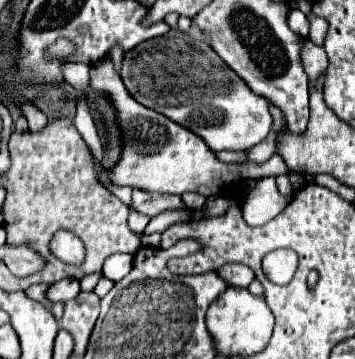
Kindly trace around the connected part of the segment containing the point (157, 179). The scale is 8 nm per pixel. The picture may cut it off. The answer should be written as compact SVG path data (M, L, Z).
M110 55L102 57L98 65L90 65L90 89L96 93L104 93L114 111L116 121L120 129L120 141L122 141L122 155L120 159L106 169L106 175L112 185L120 187L134 187L134 189L146 189L148 193L172 193L172 195L184 195L188 191L200 193L204 197L212 197L232 183L242 179L260 179L260 177L278 177L286 175L286 163L282 157L272 155L262 165L228 165L214 157L210 147L192 131L188 131L182 125L176 125L168 117L162 117L160 113L140 105L130 97L128 89L124 87L120 73L114 69L114 63Z

